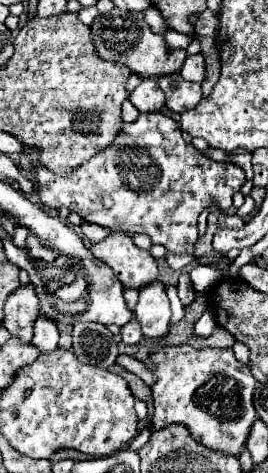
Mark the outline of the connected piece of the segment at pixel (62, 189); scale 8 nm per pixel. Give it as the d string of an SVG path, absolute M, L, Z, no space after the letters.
M140 113L140 117L132 123L124 123L122 131L114 137L112 145L96 153L90 161L82 163L80 167L72 169L70 173L58 175L54 171L44 169L40 161L38 149L24 147L24 155L34 163L34 179L36 179L36 191L40 195L42 205L48 209L60 209L66 207L70 211L76 211L84 221L102 225L106 229L122 229L126 233L146 233L152 243L164 245L170 253L192 253L194 243L200 237L198 231L198 217L200 213L216 201L222 205L222 211L232 207L232 195L242 187L246 181L244 171L234 163L216 163L208 159L202 151L194 149L190 143L182 139L180 125L160 113Z

